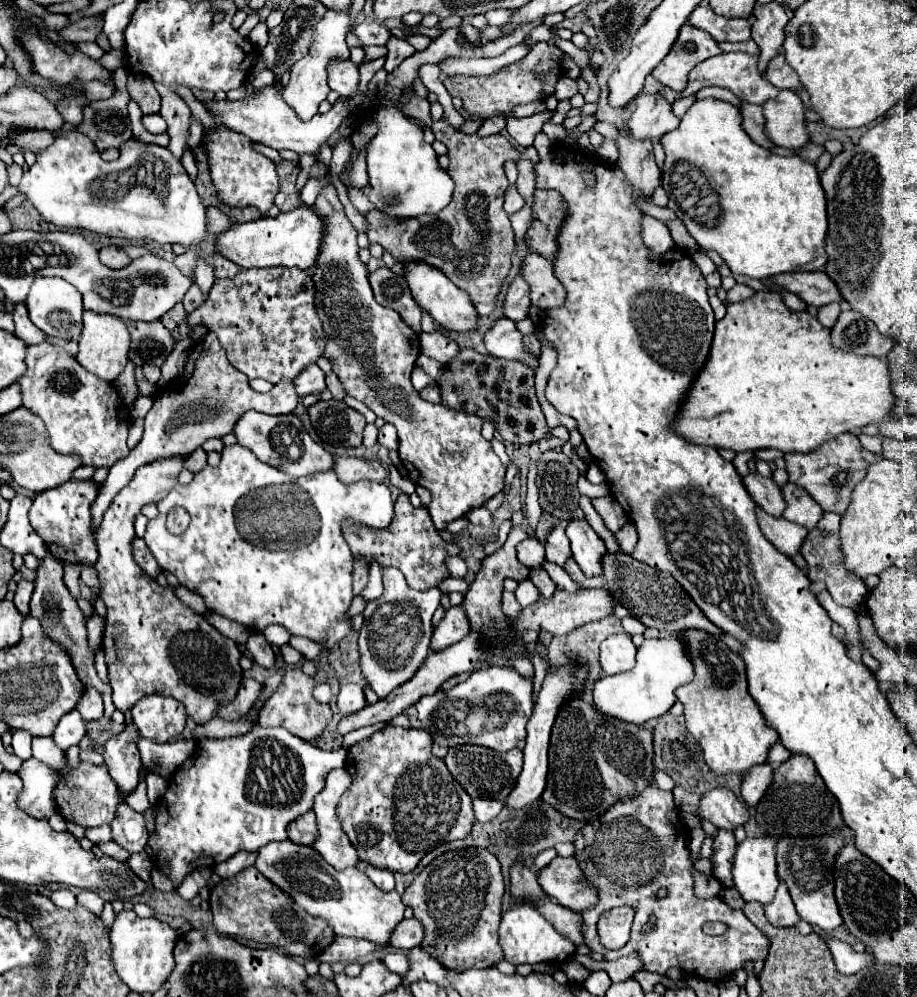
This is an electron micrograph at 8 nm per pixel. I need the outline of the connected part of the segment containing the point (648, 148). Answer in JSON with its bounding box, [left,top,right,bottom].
[618,131,660,197]

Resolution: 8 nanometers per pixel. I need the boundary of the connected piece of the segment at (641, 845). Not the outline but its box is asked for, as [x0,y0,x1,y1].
[574,785,770,981]

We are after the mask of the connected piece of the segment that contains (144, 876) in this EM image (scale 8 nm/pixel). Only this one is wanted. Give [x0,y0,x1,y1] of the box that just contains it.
[128,851,154,883]

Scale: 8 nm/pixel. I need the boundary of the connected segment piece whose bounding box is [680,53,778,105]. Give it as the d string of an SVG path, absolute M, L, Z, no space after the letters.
M720 53L712 59L706 59L704 63L696 65L690 75L688 75L688 87L680 93L680 97L688 97L694 95L696 91L704 89L704 87L724 87L730 89L738 99L748 101L748 103L756 103L762 105L768 99L776 97L778 89L766 81L766 77L758 71L758 57L748 55L748 53Z

